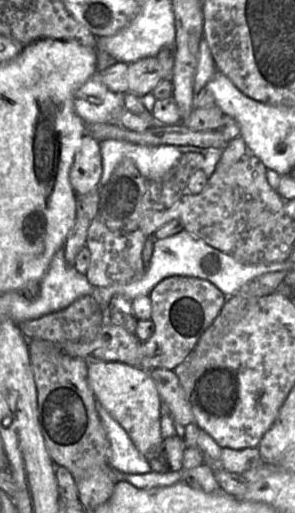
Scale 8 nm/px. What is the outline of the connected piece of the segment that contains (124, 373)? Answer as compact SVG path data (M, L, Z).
M94 361L88 363L87 379L97 403L121 424L148 461L155 459L164 441L161 434L162 400L149 373L121 362Z

